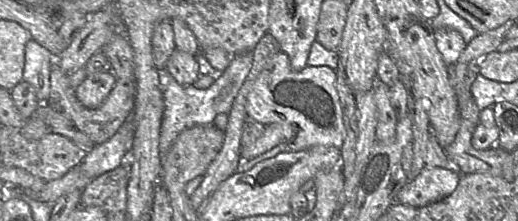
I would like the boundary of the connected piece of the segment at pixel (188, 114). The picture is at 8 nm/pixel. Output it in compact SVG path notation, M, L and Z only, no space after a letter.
M251 53L235 54L228 68L224 72L218 73L215 82L206 89L199 89L194 85L180 85L169 73L162 70L161 83L164 89L165 110L161 125L161 157L170 149L176 138L184 130L196 125L212 124L216 115L228 113L241 86L248 77L251 67Z

